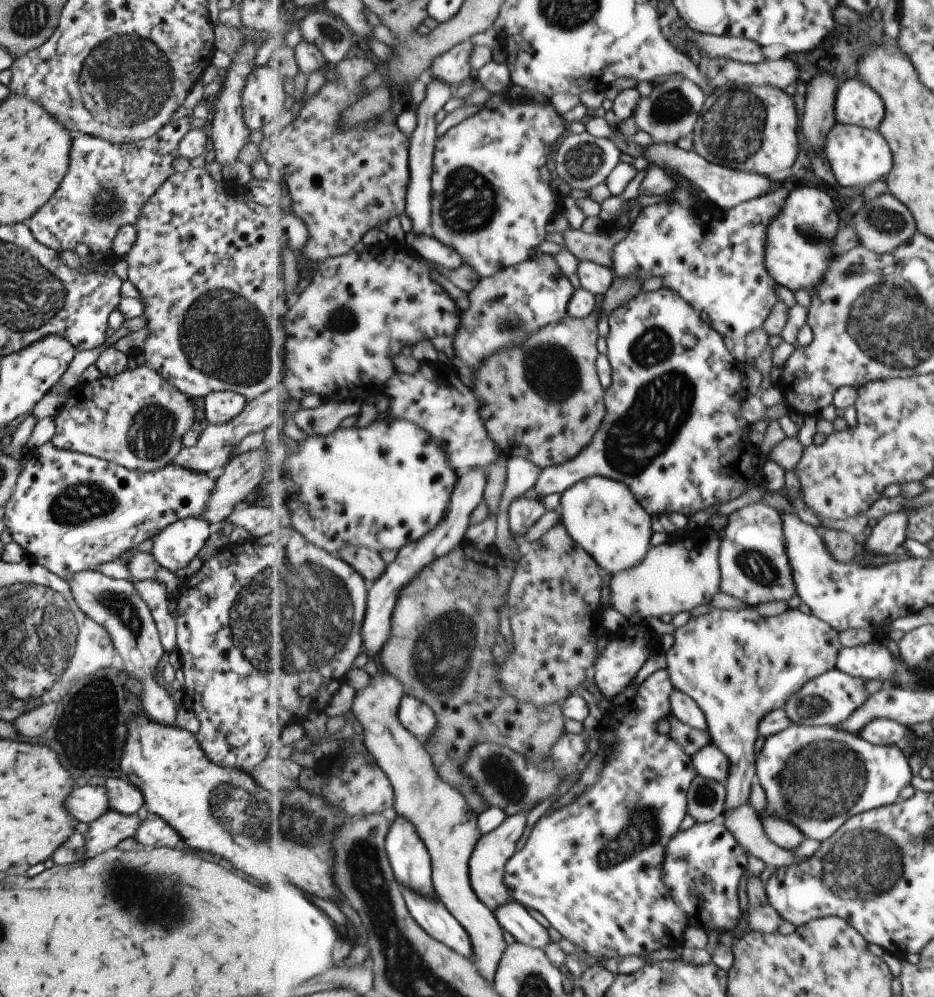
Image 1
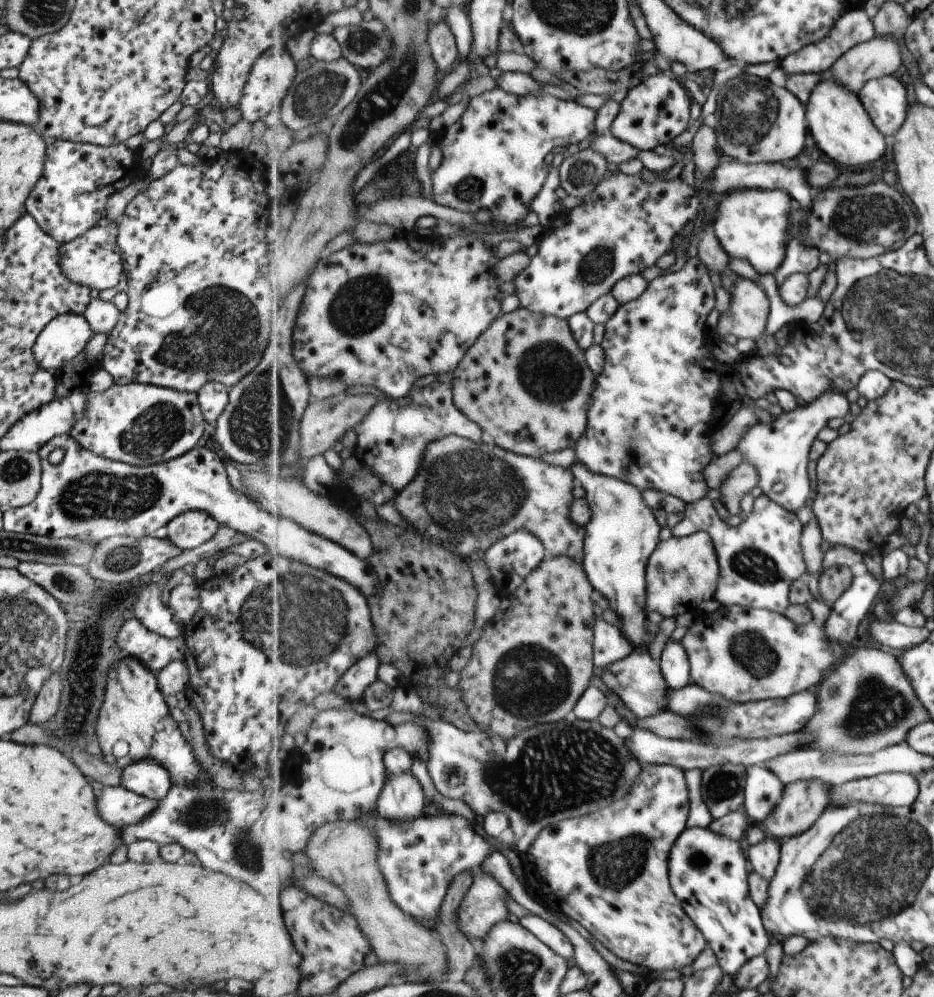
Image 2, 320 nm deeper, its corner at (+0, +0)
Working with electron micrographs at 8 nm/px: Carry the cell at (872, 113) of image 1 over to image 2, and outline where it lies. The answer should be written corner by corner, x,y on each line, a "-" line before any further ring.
889,75
870,80
859,92
867,112
889,141
909,117
907,89
899,78

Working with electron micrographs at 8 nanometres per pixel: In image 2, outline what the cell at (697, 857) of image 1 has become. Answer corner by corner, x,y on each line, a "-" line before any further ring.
687,827
687,830
675,842
674,848
671,849
670,881
672,889
691,920
705,935
708,946
713,950
723,973
728,974
732,980
746,962
756,956
766,954
772,941
762,910
751,896
749,880
747,856
743,852
743,848
737,844
737,841
717,834
710,828

